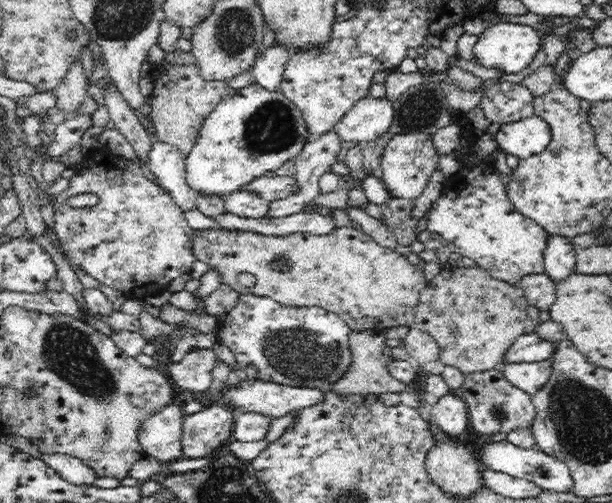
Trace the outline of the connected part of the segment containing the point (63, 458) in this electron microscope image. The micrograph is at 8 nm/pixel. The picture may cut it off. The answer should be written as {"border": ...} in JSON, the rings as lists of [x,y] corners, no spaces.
{"border":[[[41,452],[40,459],[55,469],[60,476],[74,484],[94,484],[98,475],[95,469],[86,465],[79,457],[67,453],[44,453]]]}

